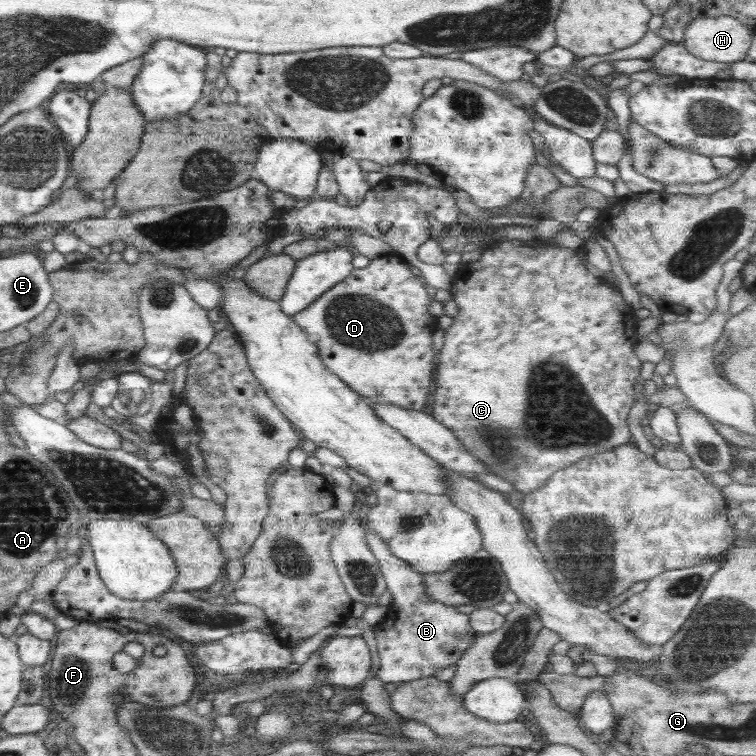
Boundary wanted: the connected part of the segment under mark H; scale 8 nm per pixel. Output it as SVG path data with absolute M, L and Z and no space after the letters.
M698 17L686 26L682 44L690 54L703 61L714 61L723 65L742 61L751 47L752 36L751 30L734 17Z

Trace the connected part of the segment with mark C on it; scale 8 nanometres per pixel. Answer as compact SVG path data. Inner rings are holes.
M514 239L512 242L504 240L502 244L496 244L492 248L487 247L478 261L462 264L453 276L450 292L458 306L458 313L453 317L452 325L444 332L444 347L440 352L439 364L436 366L434 376L436 389L434 389L432 411L429 411L440 424L445 424L446 428L460 439L460 443L466 447L466 450L478 461L484 463L492 474L502 476L513 485L514 490L529 493L544 486L557 470L562 470L582 458L600 454L633 441L626 419L629 417L630 408L638 398L637 380L641 361L634 352L635 345L639 341L634 334L639 318L634 314L634 308L624 301L618 288L612 286L606 278L596 277L586 269L584 255L580 256L572 249L551 246L541 241L524 243ZM556 448L562 450L560 468L534 468L534 462L536 466L542 466L540 462L548 462L540 458L548 458L546 454L550 454L550 450L556 450Z

